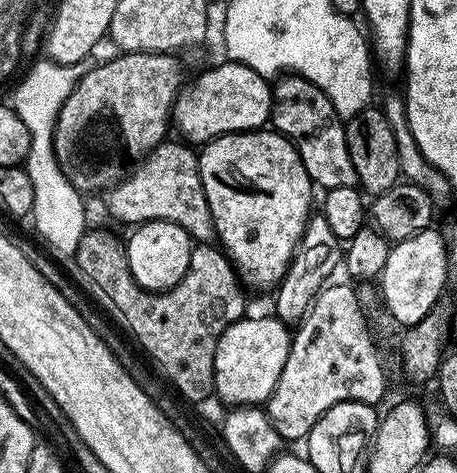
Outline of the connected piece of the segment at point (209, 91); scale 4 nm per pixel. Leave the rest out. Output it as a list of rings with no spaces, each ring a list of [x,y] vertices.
[[[222,63],[201,73],[192,84],[190,81],[175,99],[174,127],[179,127],[178,135],[192,145],[202,146],[230,132],[254,132],[270,121],[272,85],[248,64]]]

